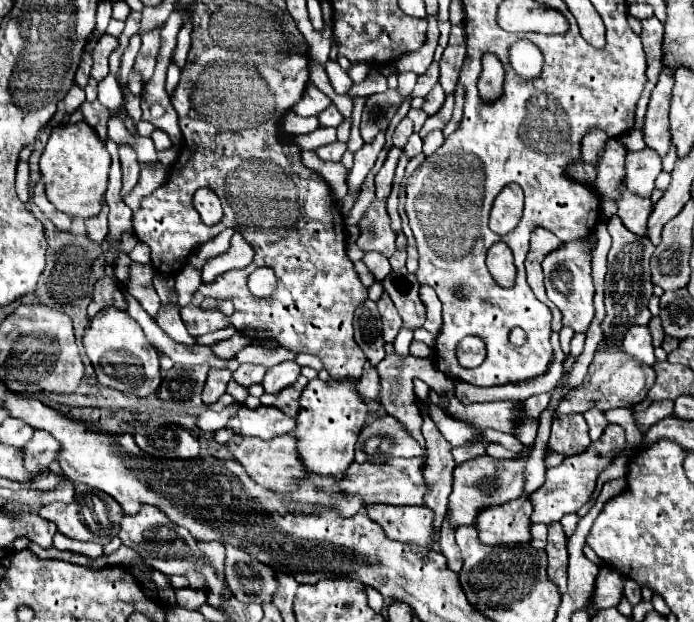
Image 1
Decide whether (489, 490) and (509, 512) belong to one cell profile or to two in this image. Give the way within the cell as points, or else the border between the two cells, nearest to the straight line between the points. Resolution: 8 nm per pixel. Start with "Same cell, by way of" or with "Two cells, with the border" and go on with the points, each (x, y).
Two cells, with the border (473, 526), (476, 515), (478, 515), (480, 509), (483, 509), (483, 506), (503, 505), (508, 503), (508, 501), (524, 496)

